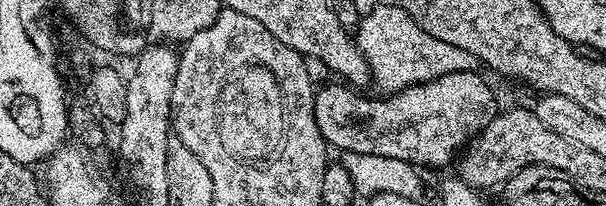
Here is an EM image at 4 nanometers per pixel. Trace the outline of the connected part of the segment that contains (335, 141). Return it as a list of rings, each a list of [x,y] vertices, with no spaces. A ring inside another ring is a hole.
[[[473,71],[442,75],[433,81],[401,89],[384,99],[388,101],[371,101],[347,84],[328,83],[315,90],[314,119],[318,131],[333,150],[386,155],[417,167],[429,165],[432,169],[440,169],[451,161],[453,164],[468,142],[496,118],[496,97],[478,74]]]

